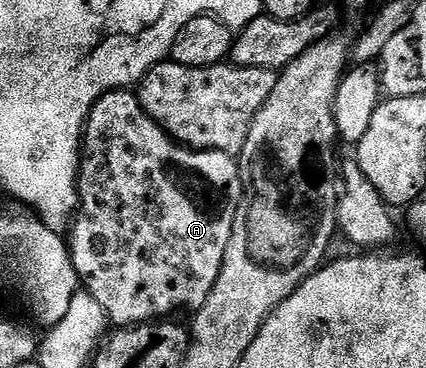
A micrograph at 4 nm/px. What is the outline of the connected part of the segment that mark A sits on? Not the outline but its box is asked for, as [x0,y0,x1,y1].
[68,89,244,328]

